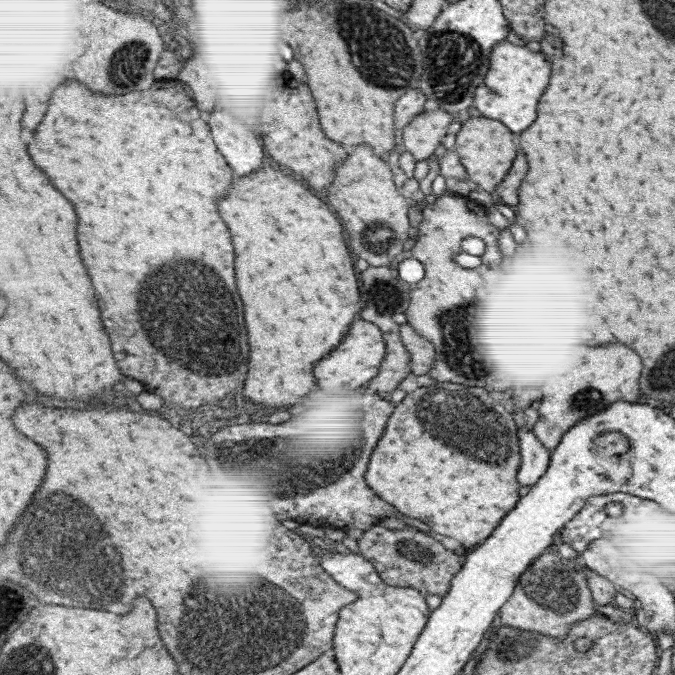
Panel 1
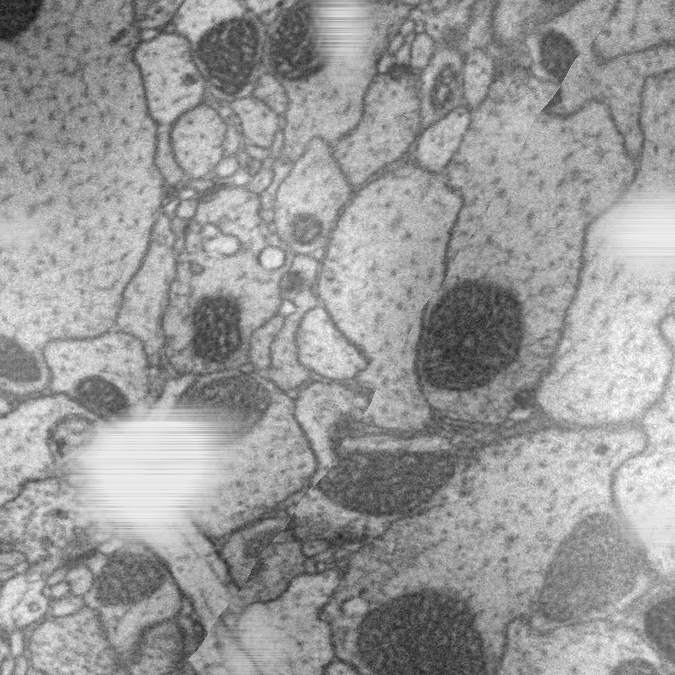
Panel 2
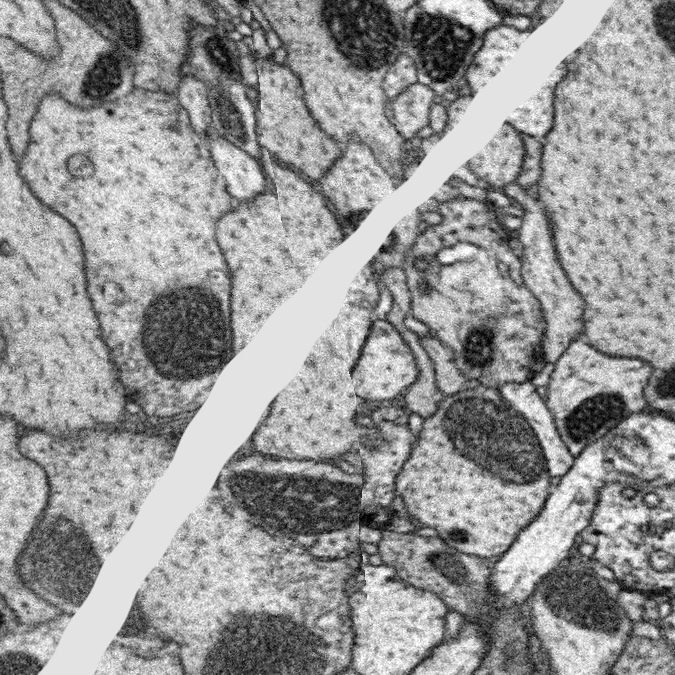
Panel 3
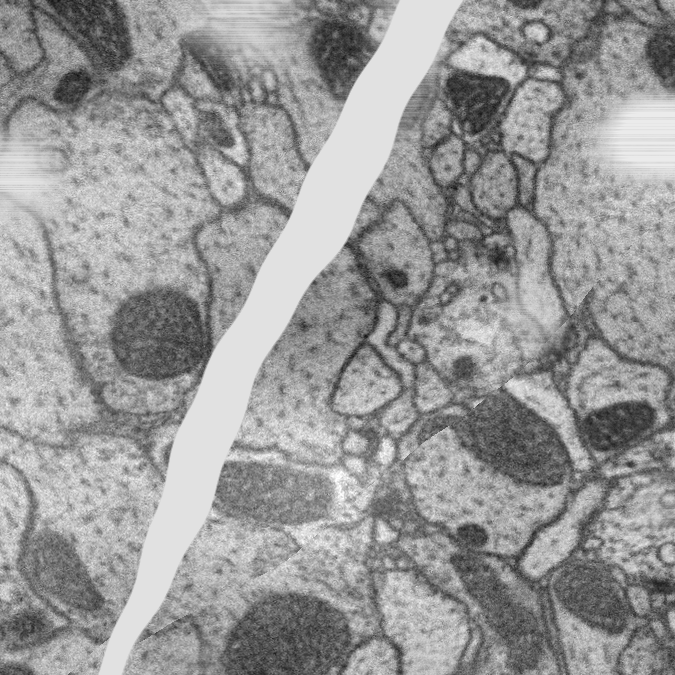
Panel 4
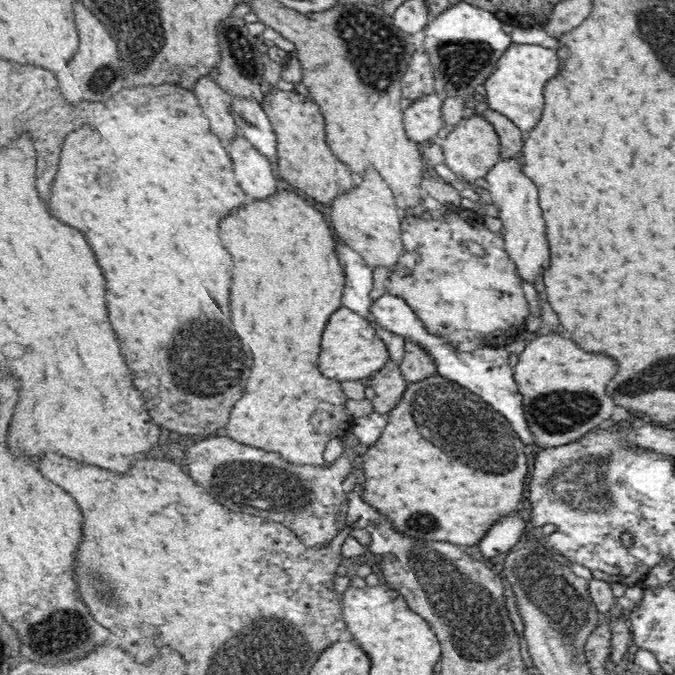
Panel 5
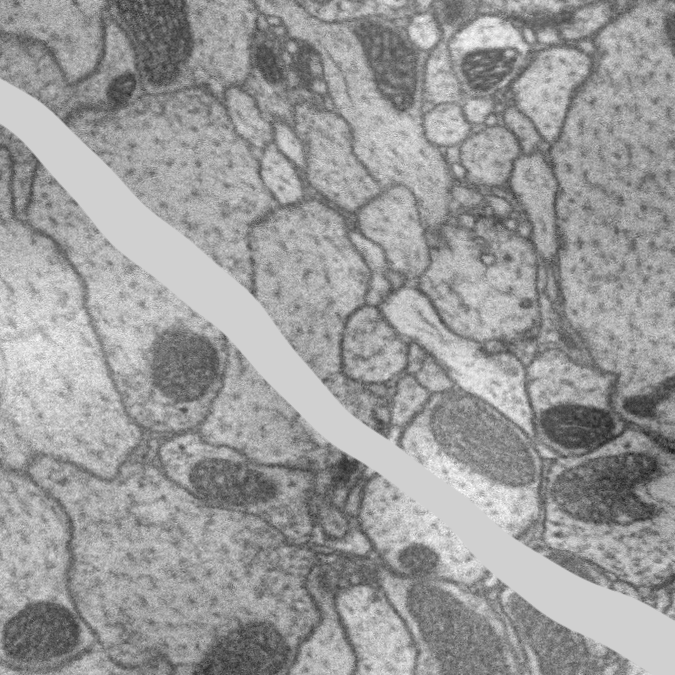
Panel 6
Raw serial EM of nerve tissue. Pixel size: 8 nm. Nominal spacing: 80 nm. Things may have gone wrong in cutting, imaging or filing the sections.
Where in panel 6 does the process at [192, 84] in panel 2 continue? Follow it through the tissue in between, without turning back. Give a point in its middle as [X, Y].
[544, 90]

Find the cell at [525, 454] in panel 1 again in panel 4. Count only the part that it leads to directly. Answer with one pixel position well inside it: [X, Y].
[537, 391]

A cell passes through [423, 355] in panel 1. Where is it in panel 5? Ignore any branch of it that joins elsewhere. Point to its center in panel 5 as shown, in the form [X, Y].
[419, 365]

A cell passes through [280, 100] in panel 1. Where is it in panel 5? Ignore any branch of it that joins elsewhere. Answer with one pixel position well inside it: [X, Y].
[306, 161]

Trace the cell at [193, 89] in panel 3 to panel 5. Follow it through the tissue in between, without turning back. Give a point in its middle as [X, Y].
[218, 102]

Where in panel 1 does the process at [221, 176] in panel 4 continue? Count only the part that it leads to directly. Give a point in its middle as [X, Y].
[236, 139]

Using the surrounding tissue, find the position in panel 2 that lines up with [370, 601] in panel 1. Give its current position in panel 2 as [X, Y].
[294, 615]

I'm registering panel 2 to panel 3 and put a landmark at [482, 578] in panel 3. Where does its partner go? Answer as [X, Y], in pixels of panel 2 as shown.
[223, 561]

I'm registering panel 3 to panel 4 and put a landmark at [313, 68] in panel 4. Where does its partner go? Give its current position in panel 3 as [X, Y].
[326, 36]

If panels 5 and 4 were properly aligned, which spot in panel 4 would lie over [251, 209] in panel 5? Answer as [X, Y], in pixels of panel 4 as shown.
[229, 228]

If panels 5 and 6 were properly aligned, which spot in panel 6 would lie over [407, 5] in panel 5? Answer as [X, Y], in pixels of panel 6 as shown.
[423, 14]

